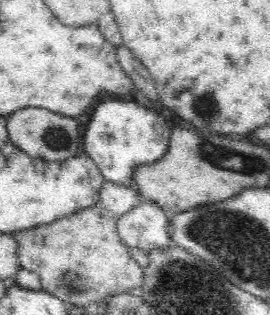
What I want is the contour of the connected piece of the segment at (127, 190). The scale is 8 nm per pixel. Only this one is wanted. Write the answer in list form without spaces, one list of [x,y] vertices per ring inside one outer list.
[[[105,180],[100,188],[100,202],[106,210],[116,217],[124,216],[132,207],[138,206],[145,199],[133,185],[116,184]]]

